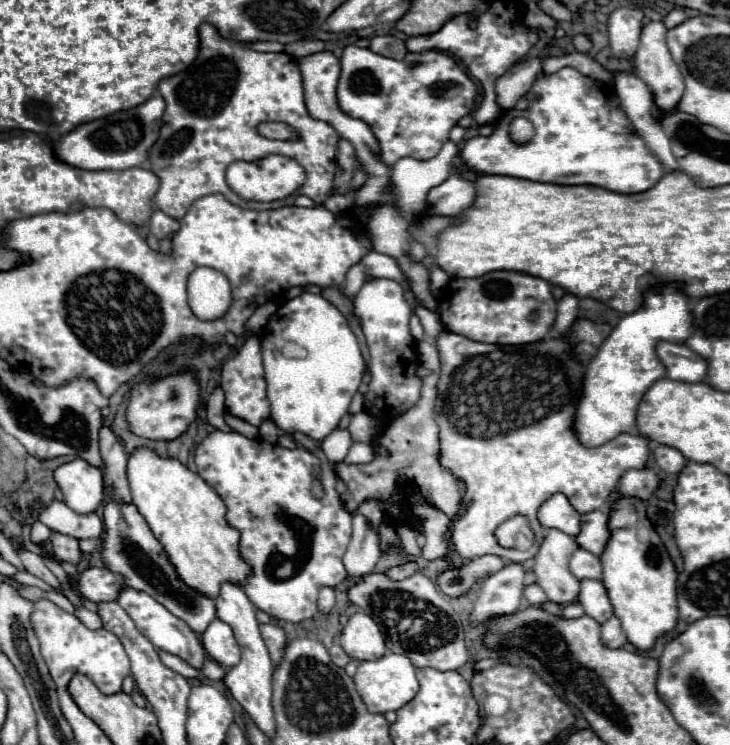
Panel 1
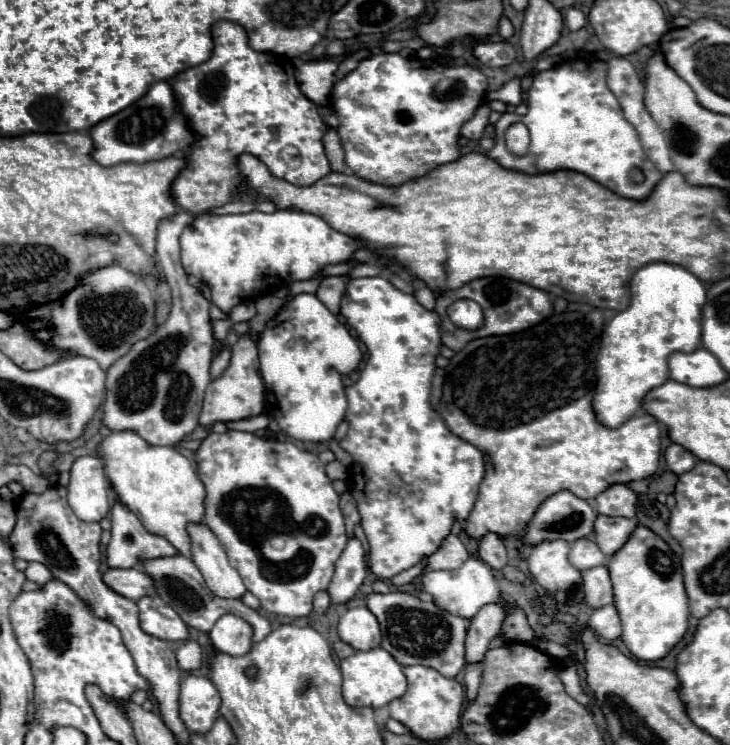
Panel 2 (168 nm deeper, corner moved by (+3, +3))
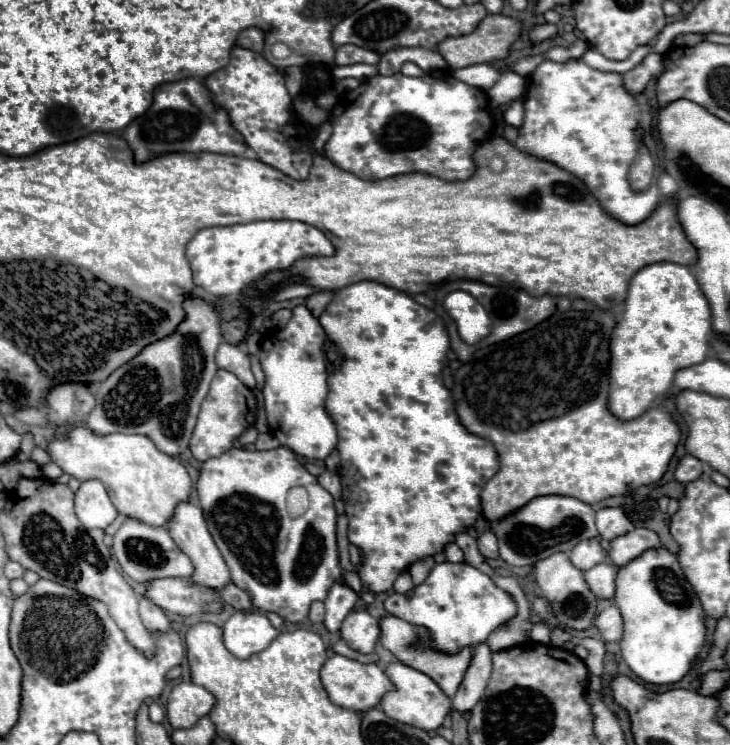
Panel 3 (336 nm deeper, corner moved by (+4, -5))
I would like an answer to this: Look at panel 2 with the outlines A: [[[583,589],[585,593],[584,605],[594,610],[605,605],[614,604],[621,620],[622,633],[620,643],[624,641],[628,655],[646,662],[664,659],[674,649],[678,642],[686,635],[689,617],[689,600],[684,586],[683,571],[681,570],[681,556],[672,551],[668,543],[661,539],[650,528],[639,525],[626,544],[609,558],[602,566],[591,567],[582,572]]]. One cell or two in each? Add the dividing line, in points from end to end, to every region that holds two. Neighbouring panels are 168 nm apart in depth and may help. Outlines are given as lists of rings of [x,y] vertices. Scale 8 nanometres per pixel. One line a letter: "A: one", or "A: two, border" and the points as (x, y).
A: two, border (606, 563), (612, 586), (613, 603)

